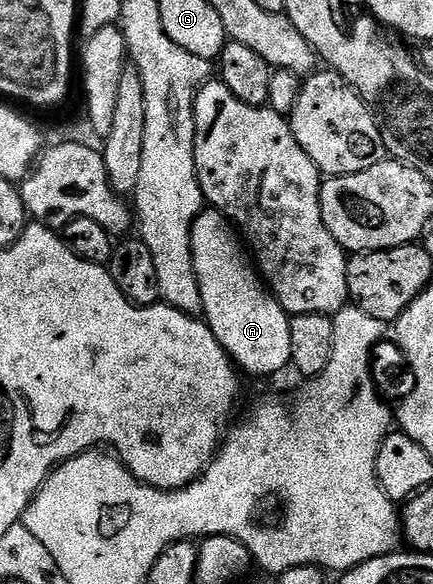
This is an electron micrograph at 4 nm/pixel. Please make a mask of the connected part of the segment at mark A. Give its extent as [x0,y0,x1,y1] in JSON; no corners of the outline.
[191,209,291,375]

